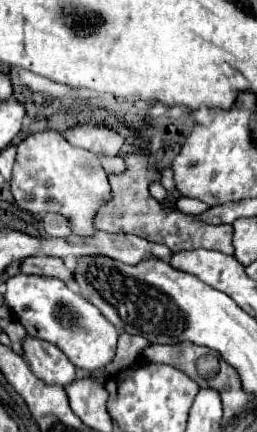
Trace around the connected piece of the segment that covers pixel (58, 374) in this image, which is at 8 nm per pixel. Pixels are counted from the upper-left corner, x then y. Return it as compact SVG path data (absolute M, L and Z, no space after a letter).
M27 336L23 350L33 374L45 384L57 384L65 388L75 382L75 366L53 344Z

